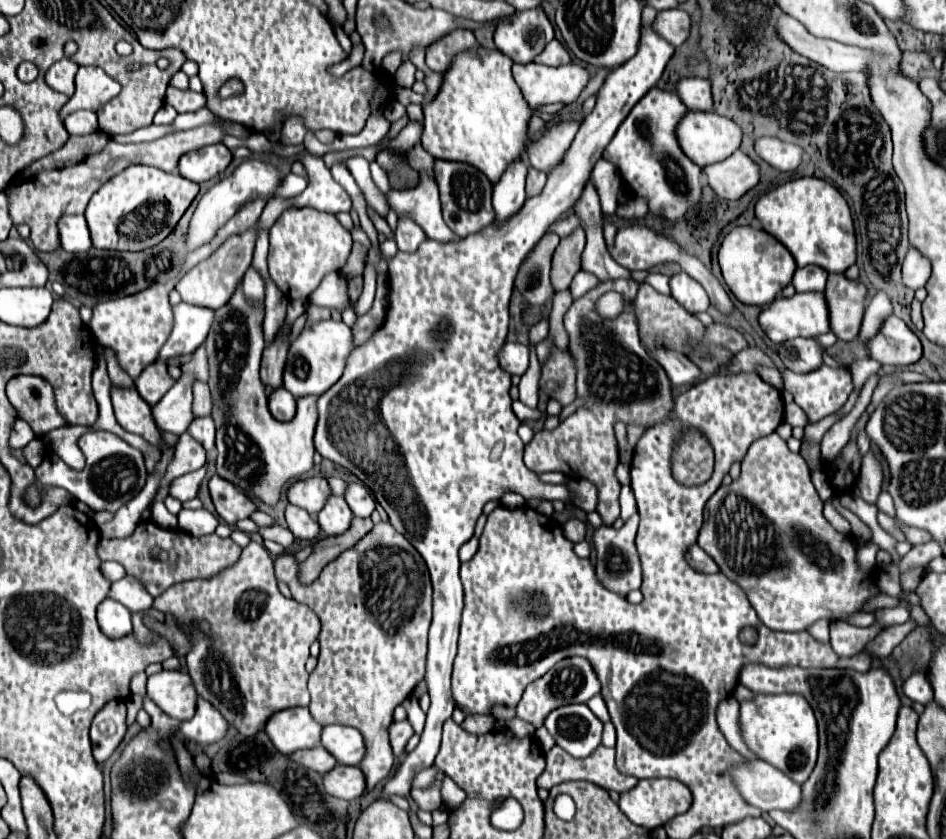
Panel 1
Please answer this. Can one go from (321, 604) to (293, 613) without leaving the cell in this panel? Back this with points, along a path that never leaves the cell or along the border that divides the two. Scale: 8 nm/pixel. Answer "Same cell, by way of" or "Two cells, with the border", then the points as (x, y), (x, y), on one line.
Two cells, with the border (291, 599), (296, 600), (300, 604), (305, 604), (320, 619), (321, 628), (317, 640)

